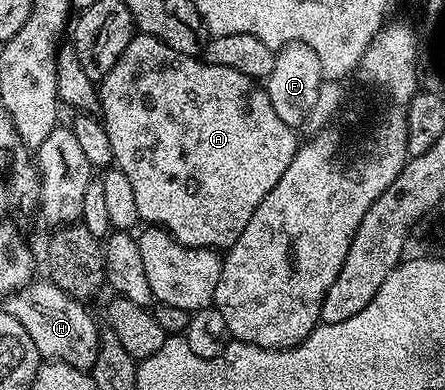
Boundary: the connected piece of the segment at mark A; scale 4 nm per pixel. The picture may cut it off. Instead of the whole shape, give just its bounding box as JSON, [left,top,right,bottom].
[98,32,300,252]

